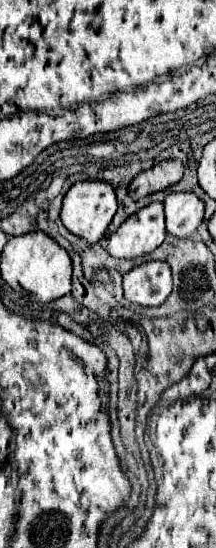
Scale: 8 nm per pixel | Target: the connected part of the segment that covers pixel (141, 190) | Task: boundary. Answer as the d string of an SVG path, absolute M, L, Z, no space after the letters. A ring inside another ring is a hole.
M178 159L162 161L162 163L154 165L152 169L136 175L128 187L128 195L132 199L142 199L150 193L162 191L162 189L178 183L182 179L182 173L184 173L184 165Z

